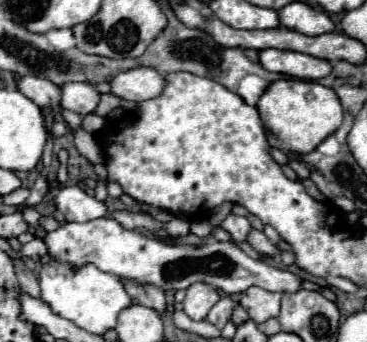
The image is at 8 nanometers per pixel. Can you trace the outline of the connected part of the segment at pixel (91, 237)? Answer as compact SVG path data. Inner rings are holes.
M99 217L87 223L63 223L59 229L45 233L43 243L51 259L67 263L73 269L95 265L97 269L115 277L131 279L139 285L157 285L161 291L187 289L193 283L207 283L225 295L243 293L257 285L265 291L289 291L301 289L301 279L289 271L267 265L265 261L251 259L233 241L209 241L203 245L175 245L165 243L159 237L147 237L137 231L129 231L115 223L111 217Z

